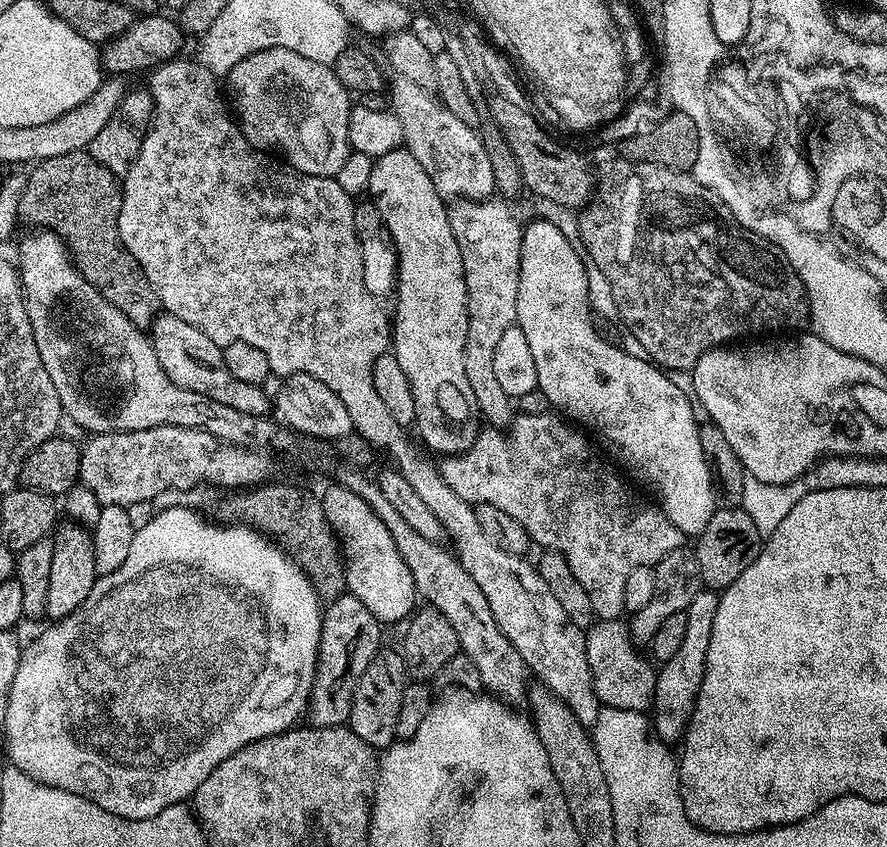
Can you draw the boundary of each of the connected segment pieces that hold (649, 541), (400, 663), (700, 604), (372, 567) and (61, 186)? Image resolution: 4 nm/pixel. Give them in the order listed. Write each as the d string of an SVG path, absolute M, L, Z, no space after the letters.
M551 411L520 414L513 419L506 434L491 426L481 427L468 449L454 456L444 456L438 469L446 486L450 486L458 498L473 506L489 504L506 510L506 514L522 522L533 545L541 544L541 549L560 552L566 562L570 562L574 578L578 578L590 594L596 620L619 620L630 570L655 566L666 554L683 545L686 537L651 499L640 500L639 494L624 484L619 471L611 472L600 460L588 460L587 439L589 437L579 427Z
M399 651L376 652L374 658L370 658L370 666L366 666L366 674L362 674L356 687L347 727L371 748L383 750L390 747L397 739L398 710L402 710L402 694L409 682L408 667L404 665L404 657Z
M701 590L686 611L686 635L682 647L674 654L674 658L663 661L656 673L654 698L650 709L650 719L656 737L672 746L683 741L688 731L688 723L696 709L698 690L704 681L706 670L706 650L710 650L710 634L714 626L714 614L718 614L719 595L712 590Z
M332 484L320 497L326 520L341 544L347 591L356 596L382 624L405 621L418 600L410 568L402 560L385 523L374 514L369 504L343 484Z
M71 152L70 154L58 154L58 158L39 161L27 173L28 181L22 193L19 219L28 226L35 226L40 230L53 232L64 241L64 245L72 257L72 262L77 270L86 278L86 282L93 284L134 326L148 330L156 320L162 305L156 299L156 291L152 289L152 283L144 276L144 271L138 266L134 254L126 250L126 246L120 241L118 231L118 214L120 213L121 181L106 166L102 166L87 152Z

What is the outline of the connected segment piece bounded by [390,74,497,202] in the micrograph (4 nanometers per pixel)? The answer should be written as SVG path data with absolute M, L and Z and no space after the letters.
M393 75L390 88L391 84L390 110L402 122L403 147L426 169L434 190L448 202L489 199L497 187L483 135L473 125L454 118L429 89L412 84L406 76Z

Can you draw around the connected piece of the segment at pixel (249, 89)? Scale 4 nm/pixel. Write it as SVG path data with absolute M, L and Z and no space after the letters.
M285 48L258 50L258 54L242 58L242 62L238 62L238 66L228 72L226 92L230 97L235 119L248 143L253 148L275 154L302 174L335 178L353 151L348 142L348 120L352 116L354 104L353 101L348 101L350 93L342 86L329 65L302 58L302 54L294 54L294 50Z

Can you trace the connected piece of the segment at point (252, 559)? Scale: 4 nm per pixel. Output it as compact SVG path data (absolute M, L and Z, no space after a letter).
M164 508L137 527L126 562L110 574L100 576L90 590L90 598L66 618L49 623L48 629L20 653L18 674L10 686L7 712L2 717L4 740L8 743L11 767L22 770L40 784L78 794L122 818L141 820L162 814L166 806L183 804L210 778L210 770L222 766L230 754L255 740L287 732L299 716L308 711L316 665L320 663L322 597L296 561L275 540L247 528L245 524L213 522L192 508Z

